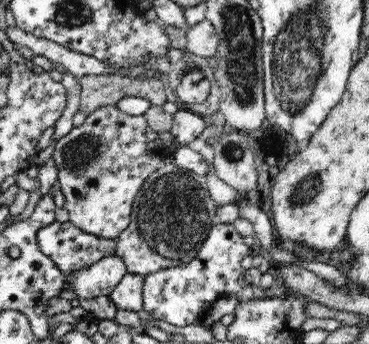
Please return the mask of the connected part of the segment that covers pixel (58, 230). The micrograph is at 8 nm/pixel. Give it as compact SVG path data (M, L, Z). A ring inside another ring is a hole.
M55 221L45 228L40 228L40 231L36 234L36 243L38 243L40 251L50 257L56 263L56 267L60 269L62 275L66 275L66 277L71 277L79 270L90 267L107 256L114 256L117 251L117 239L104 238L84 232L71 221L62 223Z

